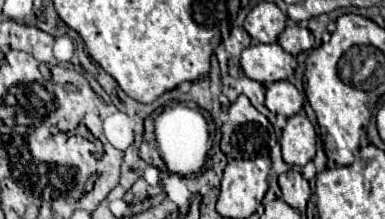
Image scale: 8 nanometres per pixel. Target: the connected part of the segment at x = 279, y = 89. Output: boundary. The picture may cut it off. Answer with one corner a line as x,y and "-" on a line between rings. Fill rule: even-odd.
275,81
267,85
265,105
271,113
281,113
285,117
291,117
301,111
304,101
304,94
297,91
297,87
289,81

